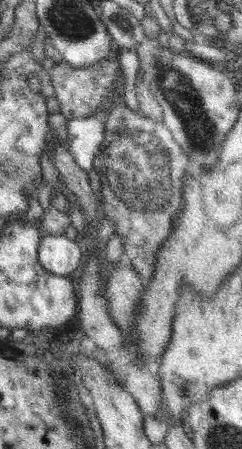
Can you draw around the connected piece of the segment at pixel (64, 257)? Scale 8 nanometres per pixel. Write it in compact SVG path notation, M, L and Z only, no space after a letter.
M43 234L38 249L39 263L50 272L65 277L76 272L84 261L84 248L66 235Z

